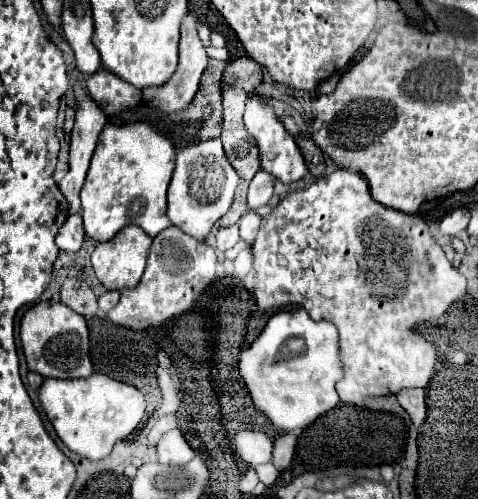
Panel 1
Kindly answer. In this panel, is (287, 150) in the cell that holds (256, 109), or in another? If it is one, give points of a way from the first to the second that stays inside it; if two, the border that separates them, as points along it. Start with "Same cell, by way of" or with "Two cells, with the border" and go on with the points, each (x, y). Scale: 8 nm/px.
Same cell, by way of (279, 132), (281, 148)

